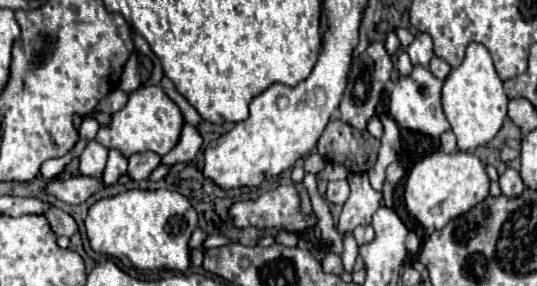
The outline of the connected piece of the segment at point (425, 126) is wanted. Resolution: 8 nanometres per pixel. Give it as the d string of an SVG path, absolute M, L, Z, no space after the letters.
M414 66L414 70L408 76L400 76L398 82L394 84L394 90L390 94L390 116L398 122L398 126L408 128L408 130L416 130L428 136L440 136L442 132L450 130L450 124L442 112L442 104L440 104L440 90L442 90L444 82L438 80L436 76L432 76L432 72L424 66Z

